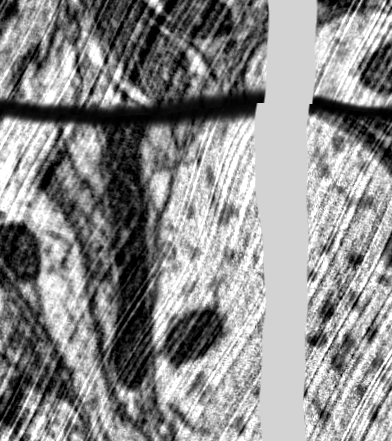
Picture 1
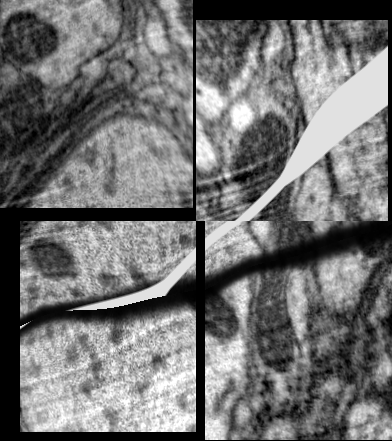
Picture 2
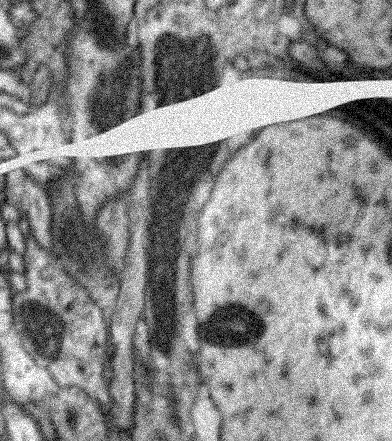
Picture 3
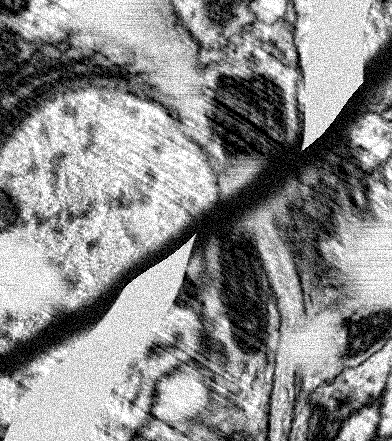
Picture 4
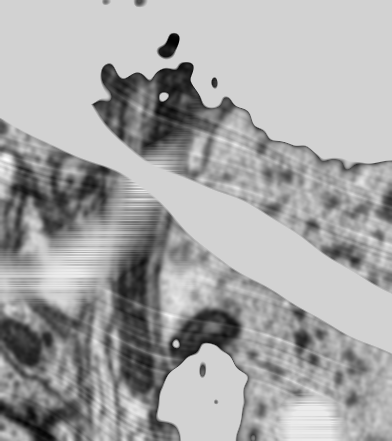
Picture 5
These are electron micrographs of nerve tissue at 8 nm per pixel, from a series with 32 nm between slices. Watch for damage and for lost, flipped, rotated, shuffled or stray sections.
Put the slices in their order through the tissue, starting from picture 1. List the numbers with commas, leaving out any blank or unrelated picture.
1, 2, 5, 4, 3

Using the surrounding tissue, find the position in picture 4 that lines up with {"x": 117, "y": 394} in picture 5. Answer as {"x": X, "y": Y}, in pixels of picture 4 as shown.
{"x": 273, "y": 364}

